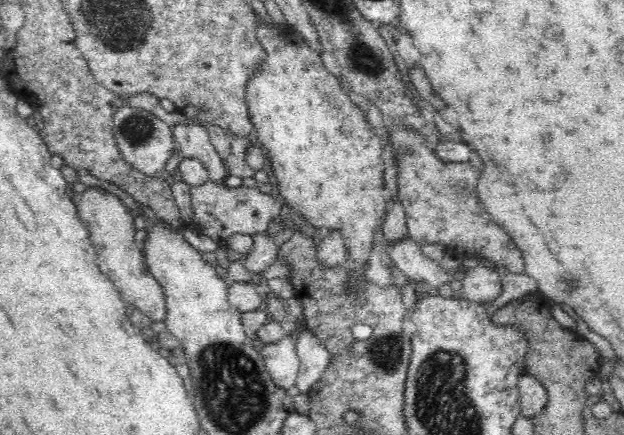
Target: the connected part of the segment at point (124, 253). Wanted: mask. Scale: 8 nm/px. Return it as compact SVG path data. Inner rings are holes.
M87 187L77 202L80 218L89 224L89 239L96 251L100 270L115 284L121 299L135 306L153 322L164 321L164 289L151 274L141 245L136 243L134 216L129 214L117 195L100 187Z

